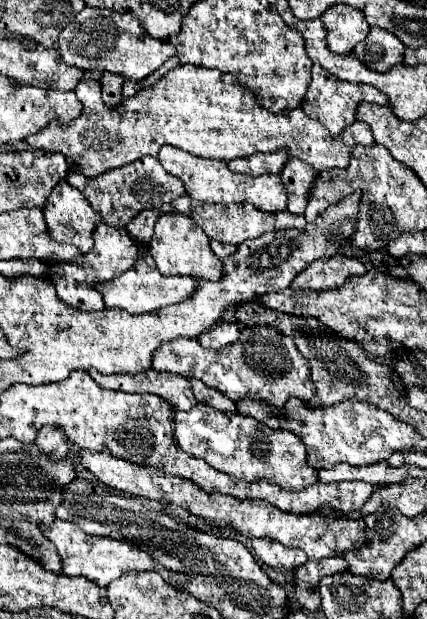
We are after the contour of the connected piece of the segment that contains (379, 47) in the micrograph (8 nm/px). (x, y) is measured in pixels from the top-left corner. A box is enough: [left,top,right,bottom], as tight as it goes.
[356,28,404,72]

